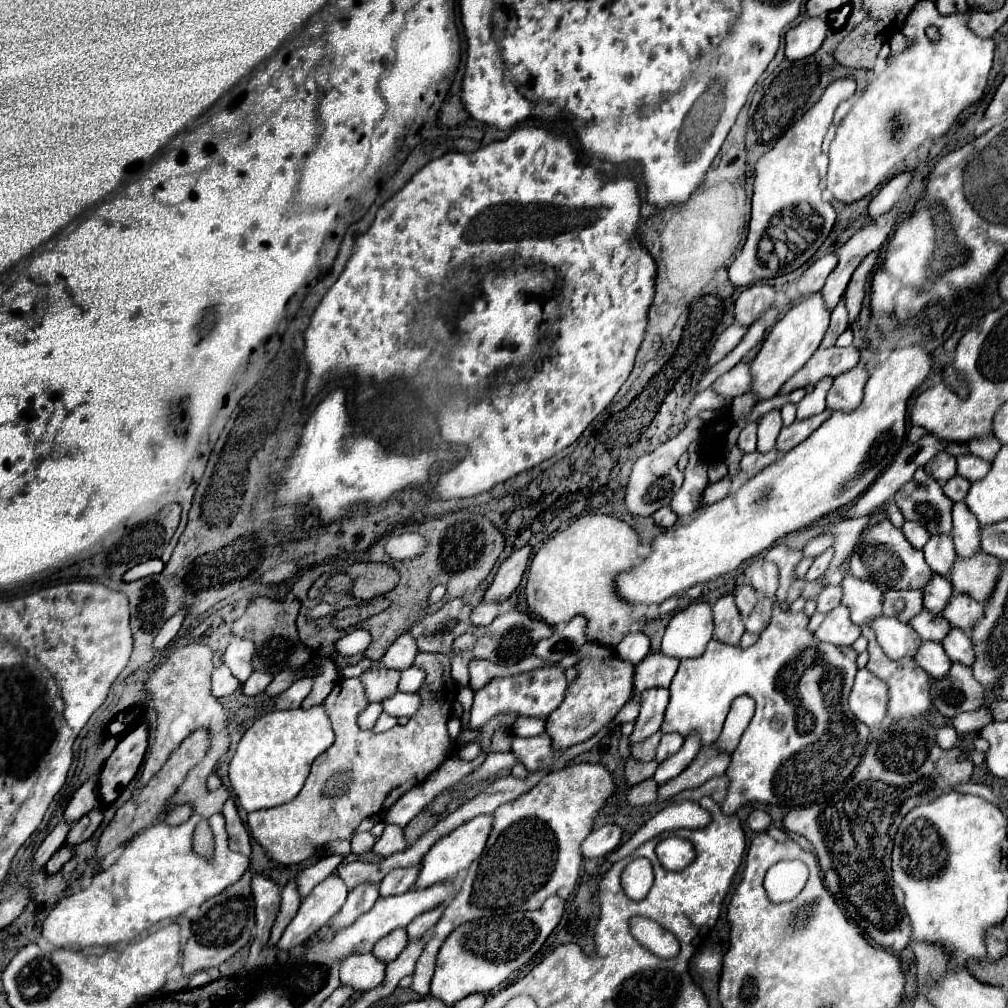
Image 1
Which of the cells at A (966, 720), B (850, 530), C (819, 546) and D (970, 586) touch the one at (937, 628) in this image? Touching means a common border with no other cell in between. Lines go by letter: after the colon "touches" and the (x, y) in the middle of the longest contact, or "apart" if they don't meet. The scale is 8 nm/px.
A: apart
B: apart
C: apart
D: apart

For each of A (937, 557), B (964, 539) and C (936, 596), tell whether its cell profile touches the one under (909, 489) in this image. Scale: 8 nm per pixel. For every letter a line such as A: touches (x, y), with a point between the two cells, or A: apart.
A: touches (940, 533)
B: touches (951, 517)
C: apart

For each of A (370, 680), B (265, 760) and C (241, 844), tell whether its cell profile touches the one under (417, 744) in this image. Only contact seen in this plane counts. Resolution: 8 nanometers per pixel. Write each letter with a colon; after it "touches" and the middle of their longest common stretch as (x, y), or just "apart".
A: touches (364, 690)
B: touches (310, 766)
C: touches (248, 831)

